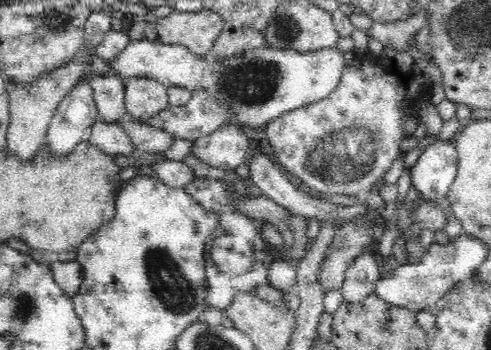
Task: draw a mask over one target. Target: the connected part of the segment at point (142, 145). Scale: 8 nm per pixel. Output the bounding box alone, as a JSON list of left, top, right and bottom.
[122,124,174,155]

